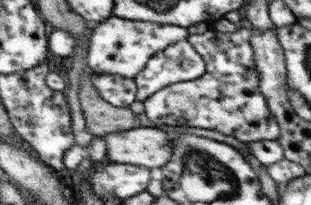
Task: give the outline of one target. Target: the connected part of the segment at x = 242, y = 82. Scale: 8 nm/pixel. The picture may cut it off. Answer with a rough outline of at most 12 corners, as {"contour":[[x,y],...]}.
{"contour":[[251,27],[187,41],[206,70],[144,102],[155,125],[277,140]]}

